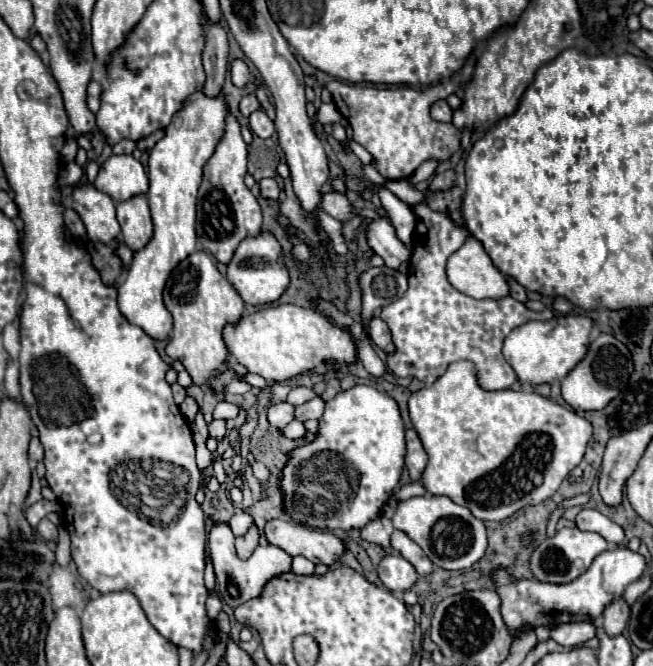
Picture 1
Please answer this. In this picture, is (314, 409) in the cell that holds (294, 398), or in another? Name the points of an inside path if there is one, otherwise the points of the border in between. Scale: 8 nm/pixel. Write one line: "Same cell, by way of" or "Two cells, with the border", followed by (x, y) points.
Two cells, with the border (295, 406), (302, 405), (303, 403), (306, 403), (307, 401), (310, 401), (311, 399), (314, 399), (317, 396)

